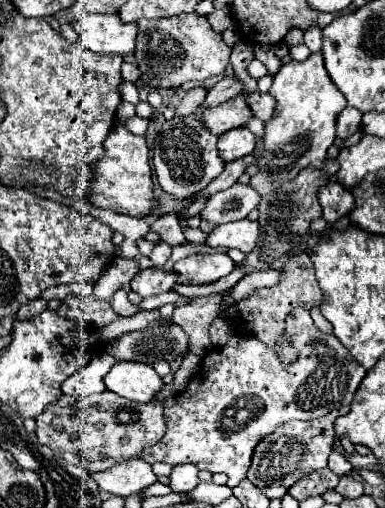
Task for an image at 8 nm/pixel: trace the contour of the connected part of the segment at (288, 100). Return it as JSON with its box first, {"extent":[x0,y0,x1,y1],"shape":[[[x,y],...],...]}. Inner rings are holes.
{"extent":[250,53,346,195],"shape":[[[312,53],[306,61],[290,61],[280,67],[274,75],[270,95],[276,99],[276,115],[266,123],[264,131],[264,157],[256,155],[256,165],[260,173],[250,179],[250,185],[258,189],[260,195],[266,195],[298,175],[300,169],[312,165],[320,169],[326,159],[328,147],[336,139],[336,119],[346,107],[346,99],[330,81],[322,53]]]}

